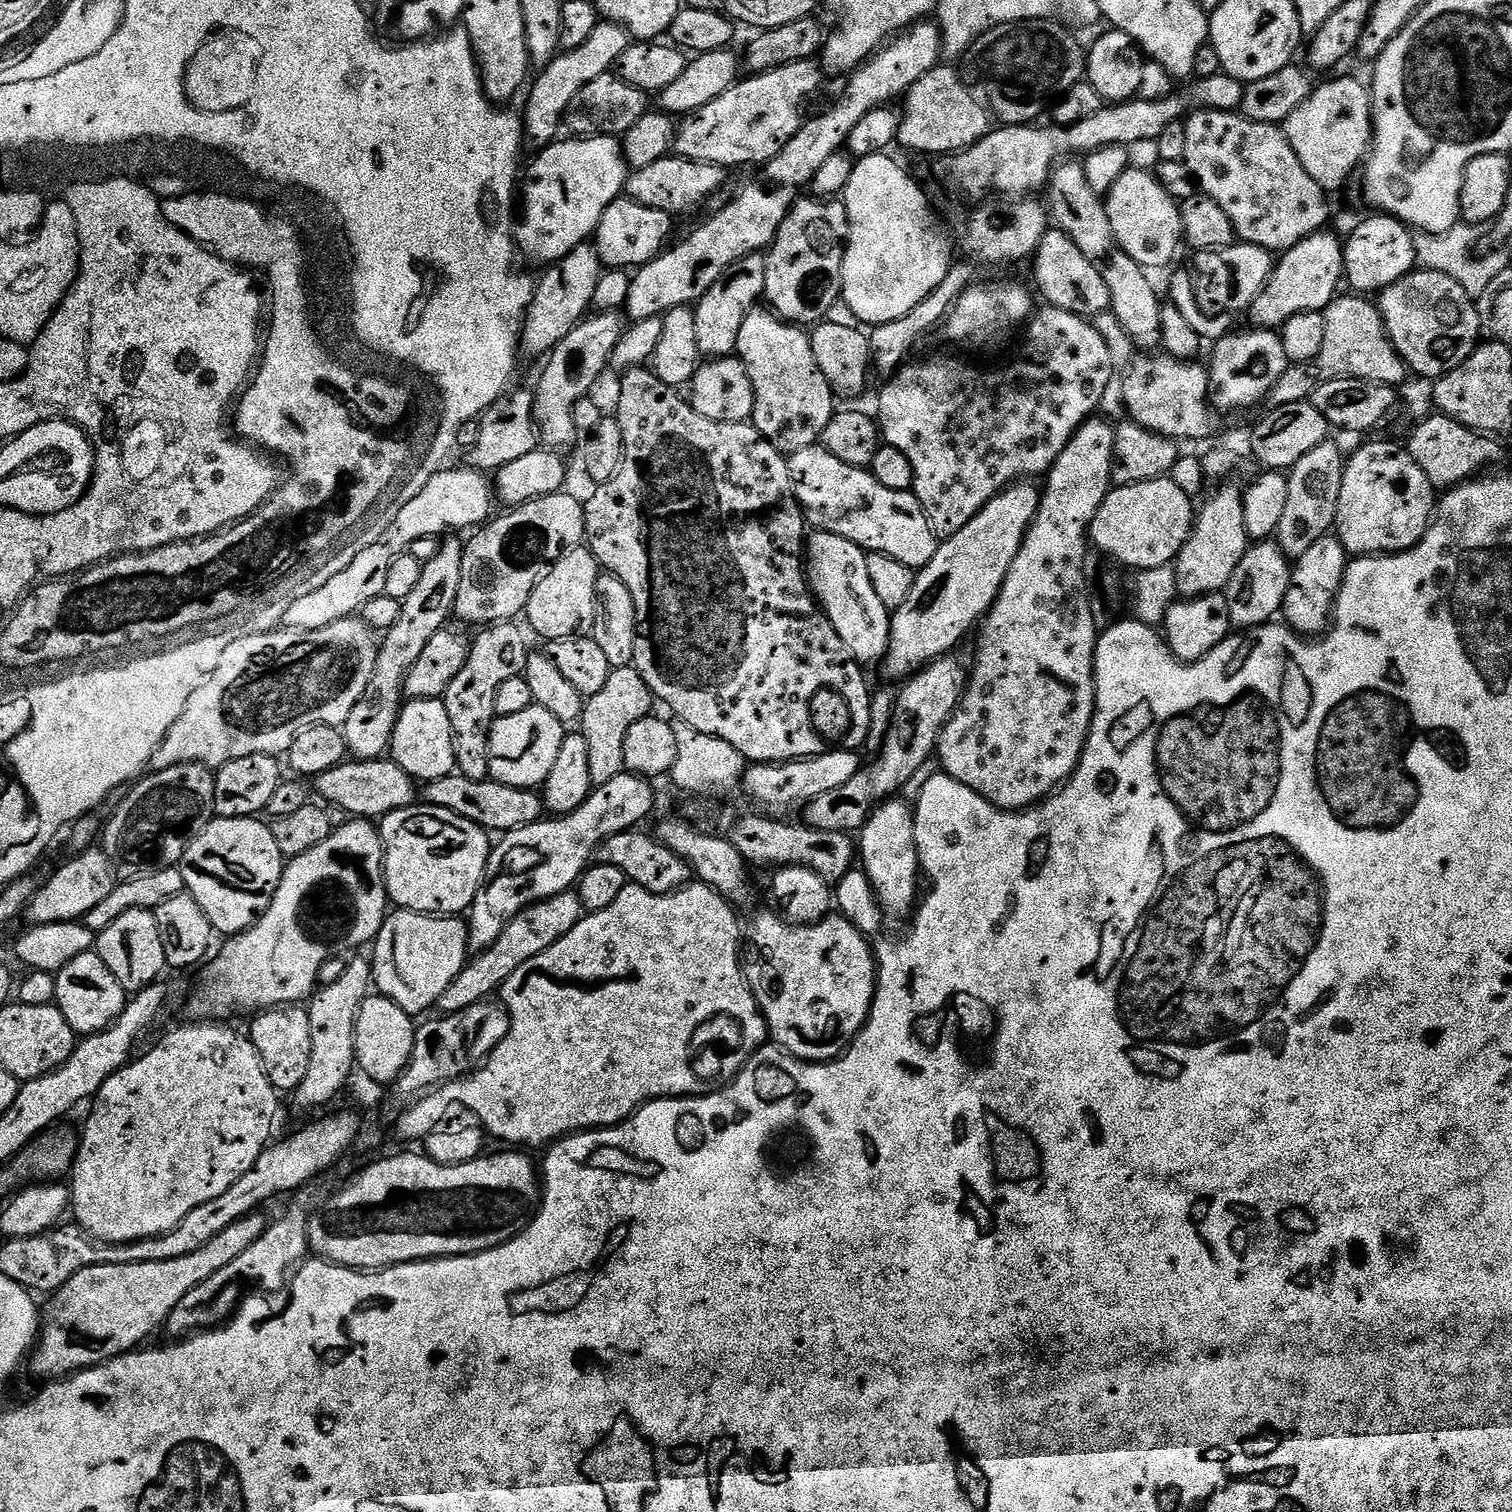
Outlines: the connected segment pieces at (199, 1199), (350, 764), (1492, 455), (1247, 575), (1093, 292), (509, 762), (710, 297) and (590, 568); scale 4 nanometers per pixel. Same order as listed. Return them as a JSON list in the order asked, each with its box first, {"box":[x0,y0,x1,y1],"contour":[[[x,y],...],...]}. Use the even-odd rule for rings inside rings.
[{"box":[70,1022,278,1246],"contour":[[[188,1022],[185,1028],[176,1028],[168,1032],[144,1057],[133,1059],[131,1062],[118,1069],[110,1078],[106,1078],[103,1086],[96,1091],[91,1101],[92,1113],[88,1116],[88,1125],[84,1128],[84,1136],[79,1137],[76,1150],[76,1163],[73,1164],[70,1173],[70,1191],[72,1202],[70,1205],[71,1215],[75,1223],[83,1228],[93,1240],[102,1243],[119,1246],[121,1244],[134,1244],[137,1240],[149,1240],[155,1236],[164,1236],[194,1206],[202,1206],[202,1202],[211,1202],[218,1198],[218,1194],[226,1194],[254,1162],[258,1162],[260,1155],[268,1147],[272,1136],[272,1119],[276,1116],[276,1099],[278,1093],[270,1082],[266,1070],[260,1061],[258,1050],[252,1045],[251,1039],[240,1032],[235,1032],[224,1022]]]},{"box":[314,758,418,818],"contour":[[[391,758],[378,760],[349,759],[315,777],[314,792],[321,801],[342,806],[352,818],[383,818],[394,810],[417,803],[418,784]]]},{"box":[1406,414,1504,490],"contour":[[[1432,414],[1421,419],[1420,424],[1406,441],[1408,453],[1422,466],[1422,474],[1430,478],[1433,488],[1447,490],[1473,479],[1481,471],[1483,464],[1496,464],[1504,456],[1504,448],[1499,439],[1491,435],[1468,428],[1462,422],[1443,414]]]},{"box":[1222,538,1293,629],"contour":[[[1269,538],[1253,543],[1246,550],[1242,562],[1238,562],[1238,566],[1234,566],[1234,574],[1230,574],[1230,582],[1222,590],[1226,603],[1230,605],[1230,618],[1232,619],[1233,629],[1260,628],[1263,624],[1273,623],[1281,615],[1286,602],[1286,590],[1290,590],[1293,567],[1293,561],[1280,549],[1275,539]]]},{"box":[1031,230,1111,318],"contour":[[[1050,230],[1036,247],[1035,256],[1031,257],[1032,272],[1036,275],[1036,284],[1053,308],[1073,312],[1076,316],[1095,318],[1111,309],[1110,286],[1106,286],[1102,274],[1094,270],[1094,262],[1074,246],[1074,242],[1064,232]]]},{"box":[489,706,565,789],"contour":[[[533,706],[518,714],[499,717],[492,723],[490,734],[489,777],[506,786],[539,789],[550,770],[554,770],[554,761],[558,759],[558,750],[562,750],[565,735],[564,723],[545,708]]]},{"box":[695,252,766,358],"contour":[[[751,252],[744,256],[734,266],[730,266],[706,290],[706,294],[695,305],[696,333],[698,350],[704,358],[723,358],[733,355],[738,342],[738,330],[742,330],[742,322],[746,322],[746,314],[761,303],[766,286],[766,259],[760,252]]]},{"box":[527,546,600,642],"contour":[[[577,546],[565,552],[537,580],[528,599],[527,627],[532,627],[544,642],[591,633],[596,621],[596,583],[600,575],[600,563],[587,547]]]}]

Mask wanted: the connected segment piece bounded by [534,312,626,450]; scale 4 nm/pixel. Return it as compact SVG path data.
M596 312L570 330L570 334L566 334L566 338L562 338L547 357L548 365L534 387L534 403L538 436L549 449L564 450L567 444L578 438L573 416L575 403L592 392L590 390L599 382L604 367L609 367L614 346L618 346L618 338L622 338L625 327L626 320L620 312Z

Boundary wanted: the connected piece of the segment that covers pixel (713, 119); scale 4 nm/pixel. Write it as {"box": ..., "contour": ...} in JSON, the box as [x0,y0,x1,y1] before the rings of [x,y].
{"box":[672,59,822,170],"contour":[[[815,59],[799,60],[798,62],[787,64],[781,68],[775,68],[769,72],[757,72],[749,75],[747,77],[749,80],[744,80],[745,78],[737,79],[736,83],[730,86],[730,90],[726,90],[726,94],[718,94],[718,98],[714,98],[714,102],[706,102],[706,106],[702,106],[697,112],[693,112],[679,121],[676,129],[676,139],[672,141],[672,152],[687,160],[697,160],[698,162],[706,162],[707,164],[718,164],[728,170],[731,170],[731,168],[740,168],[743,164],[756,164],[755,166],[767,164],[769,160],[773,160],[773,158],[779,154],[782,150],[782,146],[786,146],[786,142],[790,142],[790,138],[794,138],[794,134],[798,134],[798,130],[802,123],[800,111],[803,110],[804,103],[819,90],[820,72],[822,76],[821,65],[817,63]]]}

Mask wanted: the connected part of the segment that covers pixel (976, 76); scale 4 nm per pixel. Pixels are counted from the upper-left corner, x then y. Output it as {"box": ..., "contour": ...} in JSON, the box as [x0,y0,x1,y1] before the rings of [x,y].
{"box":[959,20,1085,126],"contour":[[[1052,20],[996,24],[965,50],[959,71],[969,85],[985,92],[983,95],[1001,125],[1028,126],[1039,121],[1036,119],[1043,112],[1045,115],[1053,101],[1085,79],[1085,45],[1080,45],[1064,28],[1067,27],[1063,23]]]}

